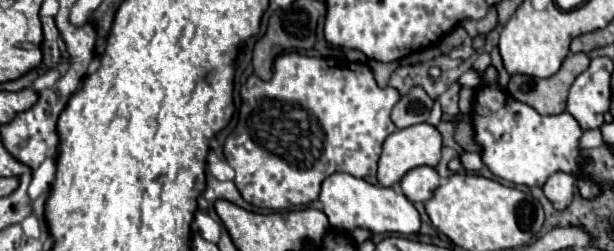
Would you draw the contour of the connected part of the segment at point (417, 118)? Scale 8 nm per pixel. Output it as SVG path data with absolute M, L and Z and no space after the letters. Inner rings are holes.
M413 88L407 96L403 96L393 112L391 112L391 120L397 128L409 128L413 124L421 124L429 120L433 108L433 100L425 94L423 88Z

